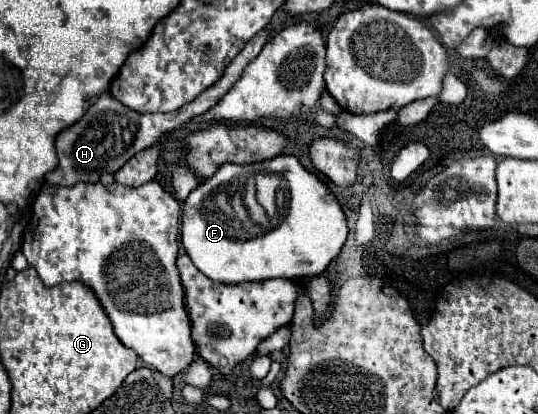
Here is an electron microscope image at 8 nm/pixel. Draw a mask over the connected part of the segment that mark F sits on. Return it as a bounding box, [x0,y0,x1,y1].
[181,154,349,284]

